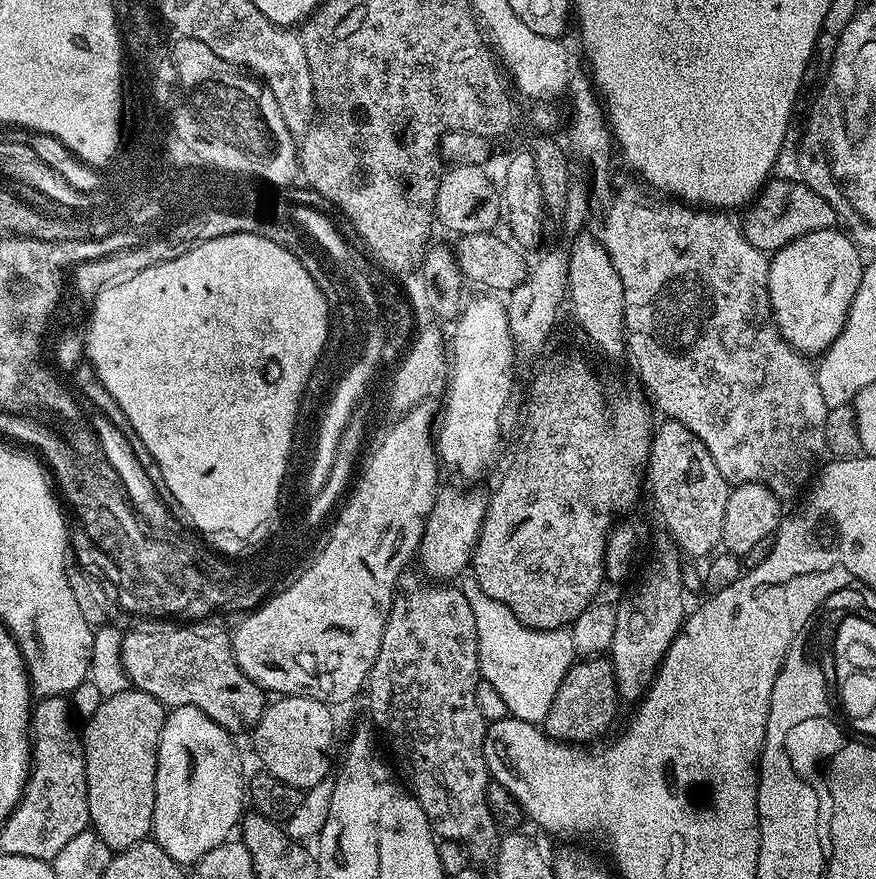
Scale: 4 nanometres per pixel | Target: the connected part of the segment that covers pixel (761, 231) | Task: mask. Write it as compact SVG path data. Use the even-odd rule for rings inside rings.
M771 179L761 189L753 204L745 211L741 232L752 246L765 254L784 248L791 241L820 229L835 229L839 225L837 212L820 194L802 180Z

